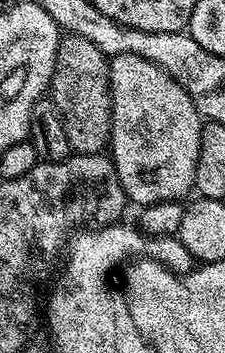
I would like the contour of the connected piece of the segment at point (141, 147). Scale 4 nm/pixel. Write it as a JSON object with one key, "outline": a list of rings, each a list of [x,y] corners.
{"outline":[[[135,53],[119,54],[112,57],[109,61],[109,94],[113,98],[113,126],[111,129],[111,159],[115,170],[119,174],[119,182],[123,186],[126,197],[130,201],[133,200],[137,206],[147,204],[158,204],[159,202],[167,202],[168,200],[180,201],[181,196],[185,196],[190,191],[194,191],[197,183],[197,163],[199,162],[199,142],[201,141],[201,130],[203,127],[203,118],[197,112],[195,102],[186,94],[184,88],[173,76],[168,76],[166,72],[155,62],[151,62],[147,58],[137,56]]]}

